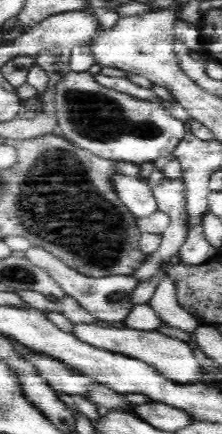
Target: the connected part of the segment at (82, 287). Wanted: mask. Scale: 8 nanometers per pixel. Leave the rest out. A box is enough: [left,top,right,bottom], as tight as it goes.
[25,245,139,323]

